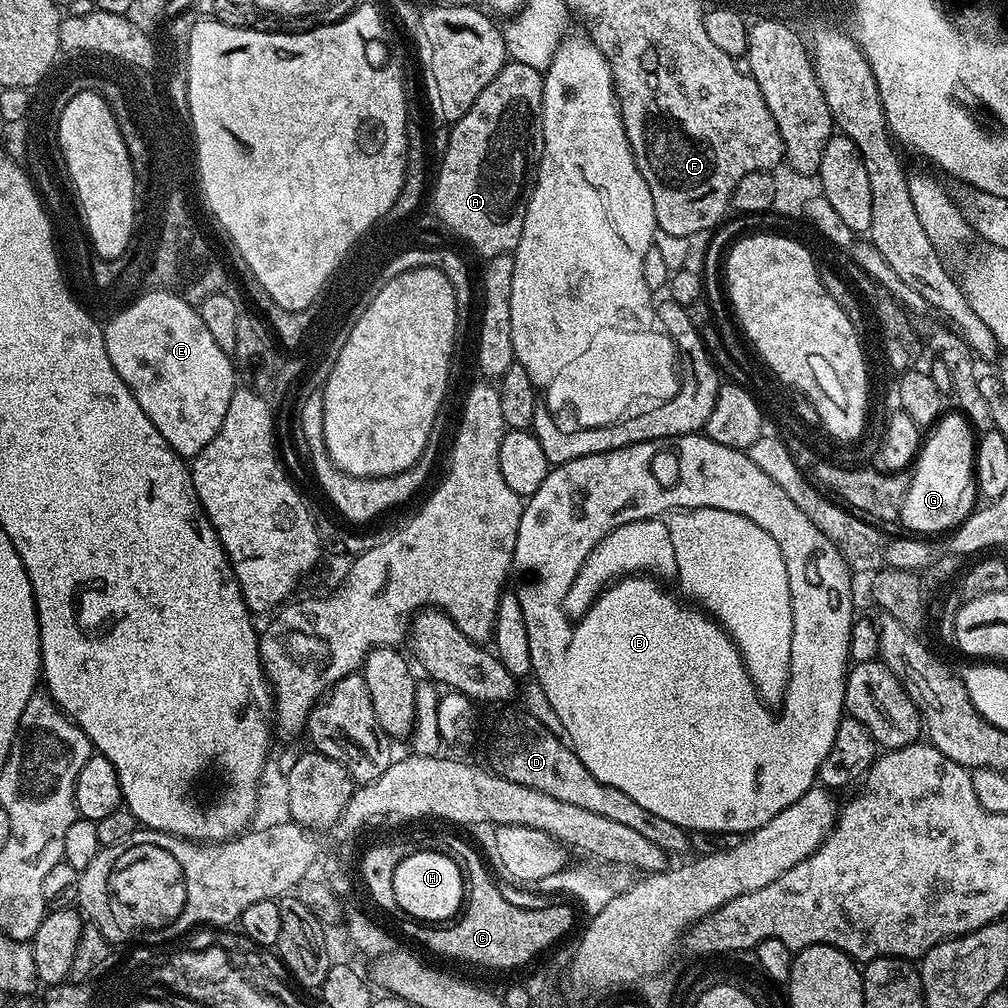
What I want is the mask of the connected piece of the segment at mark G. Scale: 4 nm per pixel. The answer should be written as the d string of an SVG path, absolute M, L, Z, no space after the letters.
M962 414L941 415L940 419L927 429L920 445L920 455L911 469L909 489L901 504L899 523L904 523L912 534L944 532L948 534L963 524L969 513L977 507L978 493L974 475L974 457L977 437L974 429Z

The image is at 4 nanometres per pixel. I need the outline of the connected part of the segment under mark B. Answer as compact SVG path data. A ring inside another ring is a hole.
M693 434L693 435L691 435L691 436L675 436L675 437L674 437L674 438L666 438L666 439L665 439L665 440L655 440L655 441L654 441L654 442L638 442L638 443L637 443L637 444L631 444L631 445L630 445L630 446L626 446L626 447L625 447L625 448L619 448L619 449L618 449L618 450L610 450L610 451L609 451L609 452L607 452L607 453L606 453L606 454L590 454L590 455L589 455L589 456L587 456L587 457L586 457L586 458L574 458L574 462L566 462L566 463L565 463L565 464L557 464L557 465L555 465L555 467L553 467L553 468L552 468L552 469L551 469L551 471L549 471L549 473L548 473L548 477L547 477L547 478L546 478L546 482L542 482L542 486L538 486L538 490L537 490L537 491L536 491L536 492L535 492L535 494L533 494L533 496L529 496L529 497L527 497L527 500L526 500L526 503L525 503L525 506L524 506L524 513L523 513L523 514L522 514L522 522L518 522L518 542L514 542L514 558L513 558L513 559L512 559L512 567L513 567L513 569L514 569L514 576L515 576L515 579L516 579L516 576L517 576L517 578L518 578L518 579L520 579L520 581L518 581L518 582L517 582L517 584L516 584L516 585L514 585L514 591L515 591L515 594L516 594L516 597L517 597L517 598L518 598L518 603L519 603L519 604L520 604L520 605L521 605L521 606L522 606L522 614L523 614L523 615L524 615L524 617L525 617L525 618L526 618L526 635L528 635L528 636L529 636L529 637L530 637L530 658L531 658L531 659L532 659L532 670L533 670L533 673L534 673L534 679L535 679L535 680L536 680L536 681L537 681L537 682L538 682L538 683L541 683L541 684L542 684L542 689L543 689L543 690L545 690L545 692L546 692L546 696L547 696L547 698L549 698L549 700L550 700L550 705L551 705L551 706L554 706L554 711L555 711L555 713L557 713L557 714L558 714L558 717L559 717L559 720L560 720L560 721L562 721L562 723L563 723L563 725L564 725L564 726L566 726L566 729L567 729L567 733L569 733L569 734L570 734L570 747L571 747L571 749L572 749L572 751L573 751L573 752L575 752L575 754L576 754L576 756L577 756L577 757L578 757L578 758L579 758L579 760L580 760L580 761L581 761L581 762L582 762L582 766L586 766L586 770L590 770L590 774L594 774L594 778L598 778L598 782L602 782L602 783L603 783L603 784L605 784L605 785L606 785L606 786L614 786L614 790L622 790L622 794L630 794L630 798L634 798L634 802L638 802L638 806L642 806L642 807L643 807L643 808L645 808L645 810L650 810L650 814L658 814L658 818L666 818L666 822L674 822L674 823L675 823L675 824L677 824L677 825L678 825L678 826L679 826L679 827L680 827L680 828L683 828L683 829L685 829L685 830L687 830L687 831L688 831L688 832L689 832L689 833L693 833L693 832L698 832L698 831L708 831L708 832L738 832L738 833L741 833L741 834L747 834L747 833L750 833L750 832L752 832L752 831L753 831L753 830L754 830L754 829L756 829L756 828L757 828L757 827L758 827L758 826L766 826L766 822L770 822L770 818L774 818L774 814L782 814L782 810L786 810L786 806L790 806L790 805L791 805L791 804L793 804L793 803L794 803L794 802L798 802L798 798L802 798L802 794L806 794L806 793L807 793L807 792L809 792L809 790L811 790L811 789L812 789L812 787L813 787L813 786L814 786L814 781L815 781L815 780L816 780L816 779L817 779L817 777L819 777L819 775L820 775L820 767L821 767L821 766L822 766L822 762L823 762L823 760L824 760L824 759L826 759L826 754L830 754L830 746L834 746L834 734L838 734L838 726L839 726L839 725L840 725L840 722L841 722L841 720L843 720L843 719L844 719L844 717L845 717L845 715L846 715L846 713L845 713L845 710L844 710L844 691L845 691L845 690L846 690L846 678L847 678L847 677L848 677L848 670L849 670L849 667L850 667L850 657L849 657L849 655L848 655L848 651L849 651L849 650L850 650L850 630L851 630L851 629L852 629L852 621L853 621L853 619L854 619L854 613L852 613L852 576L853 576L853 573L852 573L852 572L851 572L851 571L850 571L850 569L849 569L849 566L848 566L848 564L847 564L847 563L846 563L846 561L845 561L845 560L844 560L844 556L843 556L843 555L842 555L842 554L841 554L841 552L839 552L839 550L837 550L837 548L836 548L836 547L835 547L835 546L834 546L834 542L830 542L830 538L826 538L826 536L825 536L825 535L824 535L824 534L822 534L822 532L821 532L821 531L820 531L820 530L818 530L818 526L814 526L814 522L810 522L810 518L806 518L806 514L802 514L802 510L798 510L798 506L794 506L794 502L790 502L790 498L789 498L789 496L787 496L787 495L786 495L786 494L785 494L785 493L784 493L784 492L783 492L783 491L782 491L782 489L781 489L781 488L779 488L779 487L778 487L778 485L777 485L777 484L775 484L775 483L774 483L774 481L773 481L773 480L772 480L772 479L771 479L771 478L770 478L770 477L768 477L768 476L767 476L767 475L766 475L766 474L762 474L762 470L758 470L758 466L754 466L754 462L750 462L750 458L749 458L749 457L748 457L748 454L747 454L747 451L744 451L744 450L741 450L741 449L739 449L739 448L731 448L731 447L730 447L730 446L722 446L722 445L721 445L721 444L719 444L719 443L718 443L718 442L714 442L714 441L713 441L713 440L711 440L711 438L709 438L709 437L708 437L708 436L706 436L706 435L703 435L703 434ZM685 508L717 508L717 509L718 509L718 510L730 510L730 511L731 511L731 512L740 512L740 513L741 513L741 514L742 514L742 515L743 515L743 516L745 516L745 517L746 517L746 518L750 518L750 522L754 522L754 523L755 523L755 524L757 524L757 525L758 525L758 526L762 526L762 530L766 530L766 534L770 534L770 538L774 538L774 542L778 542L778 550L782 550L782 562L786 562L786 570L787 570L787 571L788 571L788 581L789 581L789 582L790 582L790 598L791 598L791 599L792 599L792 649L791 649L791 650L790 650L790 674L789 674L789 675L788 675L788 689L786 689L786 691L785 691L785 692L784 692L784 699L783 699L783 701L782 701L782 703L781 703L781 704L780 704L780 705L779 705L779 708L778 708L778 711L780 711L780 713L778 713L778 714L777 714L777 716L775 716L775 714L774 714L774 713L772 713L772 712L775 712L775 711L773 711L773 709L772 709L772 708L771 708L771 707L769 707L769 705L768 705L768 704L767 704L767 703L765 703L765 701L763 701L763 700L761 700L761 699L760 699L760 693L759 693L759 692L757 692L757 690L756 690L756 687L755 687L755 686L753 686L753 685L752 685L752 679L750 679L750 678L749 678L749 676L748 676L748 675L746 675L746 674L739 674L739 675L740 675L740 676L732 676L732 656L733 656L733 653L732 653L732 652L731 652L731 651L730 651L730 641L729 641L729 638L728 638L728 634L727 634L727 632L725 632L725 631L724 631L724 629L723 629L723 628L721 628L721 626L720 626L720 623L719 623L719 622L718 622L718 621L716 621L716 620L714 620L714 619L712 619L712 617L711 617L711 616L709 616L709 615L708 615L708 613L707 613L707 612L705 612L705 611L704 611L704 609L703 609L703 608L701 608L701 607L699 607L699 606L697 606L697 605L696 605L696 604L695 604L695 603L692 603L692 602L685 602L685 601L684 601L684 600L683 600L683 599L681 599L681 597L680 597L680 596L679 596L679 595L676 595L676 596L677 596L677 597L676 597L676 596L671 596L671 594L670 594L670 593L668 593L668 592L664 592L664 588L663 588L663 586L665 586L665 585L664 585L664 584L663 584L663 583L660 583L660 582L659 582L659 581L658 581L658 580L657 580L657 579L654 579L654 578L621 578L621 579L617 579L617 580L616 580L616 581L615 581L615 583L613 583L613 584L612 584L612 585L611 585L611 588L610 588L610 591L611 591L611 590L612 590L612 628L575 628L575 626L577 626L577 625L576 625L576 624L575 624L575 623L573 623L573 621L572 621L572 620L571 620L571 619L569 619L569 616L568 616L568 615L567 615L567 613L565 613L565 612L564 612L564 606L563 606L563 599L564 599L564 598L566 598L566 592L567 592L567 590L568 590L568 589L570 589L570 586L571 586L571 583L572 583L572 582L574 582L574 578L575 578L575 575L576 575L576 574L578 574L578 572L579 572L579 568L580 568L580 567L581 567L581 566L582 566L582 564L583 564L583 563L584 563L584 562L585 562L585 560L586 560L586 556L587 556L587 555L588 555L588 554L590 554L590 552L591 552L591 550L592 550L592 549L594 549L594 546L597 546L597 545L598 545L598 542L599 542L599 540L600 540L600 539L601 539L601 538L603 538L603 536L605 536L605 535L607 535L607 533L608 533L608 532L610 532L610 531L612 531L612 530L614 530L614 529L615 529L615 528L616 528L616 527L620 527L620 526L622 526L622 525L623 525L623 524L624 524L624 523L630 523L630 522L634 522L634 521L635 521L635 520L642 520L642 519L650 519L650 518L652 518L652 517L657 517L657 518L660 518L660 517L663 517L663 516L664 516L664 515L665 515L665 513L667 513L667 512L668 512L668 511L669 511L669 510L683 510L683 509L685 509Z

